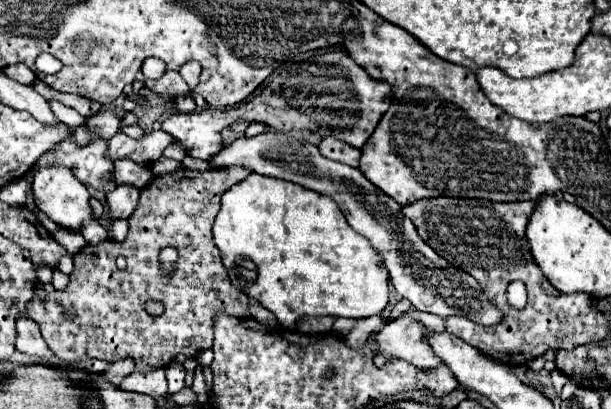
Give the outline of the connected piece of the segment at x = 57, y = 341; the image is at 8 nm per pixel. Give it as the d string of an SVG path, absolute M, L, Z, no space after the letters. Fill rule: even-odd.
M232 165L232 167L220 167L204 173L178 169L174 173L154 177L152 185L148 183L140 191L140 201L134 213L130 215L130 231L122 243L114 239L106 239L104 243L98 243L98 245L86 245L72 257L74 271L70 273L70 283L66 285L66 289L56 291L54 297L28 301L26 305L28 315L38 323L40 333L46 345L54 351L54 355L62 361L80 361L80 357L90 357L90 359L100 359L108 363L130 357L134 359L140 371L146 371L146 367L158 369L158 367L166 367L178 353L182 353L184 357L196 357L198 351L210 349L214 339L212 319L216 313L226 311L240 319L246 319L250 315L248 297L244 297L244 293L240 293L228 279L228 273L220 261L220 251L212 241L212 223L220 209L222 193L226 193L232 185L244 181L250 173L252 169L248 167ZM164 247L174 247L178 251L176 267L170 273L162 271L160 259L158 259ZM118 255L126 259L126 269L116 267ZM150 299L158 299L164 303L166 311L162 317L150 317L144 311L144 303ZM64 309L76 311L74 321L60 319L60 313Z

